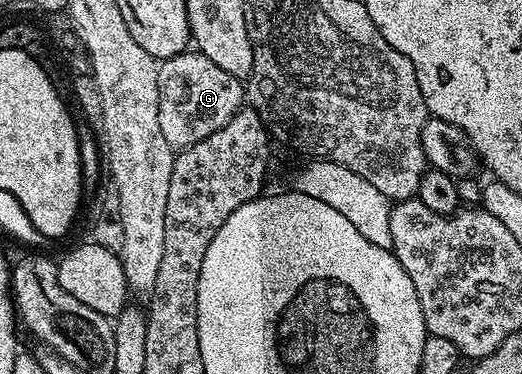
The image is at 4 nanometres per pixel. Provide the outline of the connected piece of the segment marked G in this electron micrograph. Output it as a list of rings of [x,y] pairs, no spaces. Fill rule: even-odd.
[[[186,51],[174,57],[164,58],[158,64],[159,71],[159,128],[167,143],[180,151],[207,139],[223,127],[247,101],[247,89],[242,78],[227,75],[223,67],[211,63],[207,55]]]

